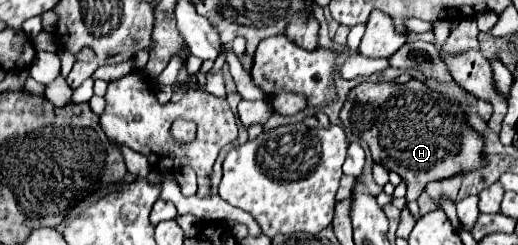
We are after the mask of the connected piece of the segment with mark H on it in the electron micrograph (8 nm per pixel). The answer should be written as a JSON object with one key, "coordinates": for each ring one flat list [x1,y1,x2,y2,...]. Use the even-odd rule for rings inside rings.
{"coordinates":[[410,80,410,82,406,82,406,84,396,84,396,82,362,82,362,84,358,84,356,88,350,90,348,100,344,102,344,108,342,108,342,112,340,112,340,120,342,120,342,126,344,126,346,130,350,130,354,136,358,136,360,140,364,140,364,142,368,144,374,162,386,166,388,170,398,172,398,174,408,182,408,192,406,192,406,200,408,200,408,202,410,202,410,200,416,200,416,198,422,194,422,190,426,188,426,184,432,182,432,180,436,180,436,178,450,178,450,176,458,174,458,170,470,172,470,170,482,166,482,140,480,140,480,136,478,136,474,130,470,130,470,128,466,126,462,108,460,108,458,104,452,104,450,100,446,102,446,98,444,98,442,94,432,92,432,90,430,90,426,84,422,84,420,80]]}

